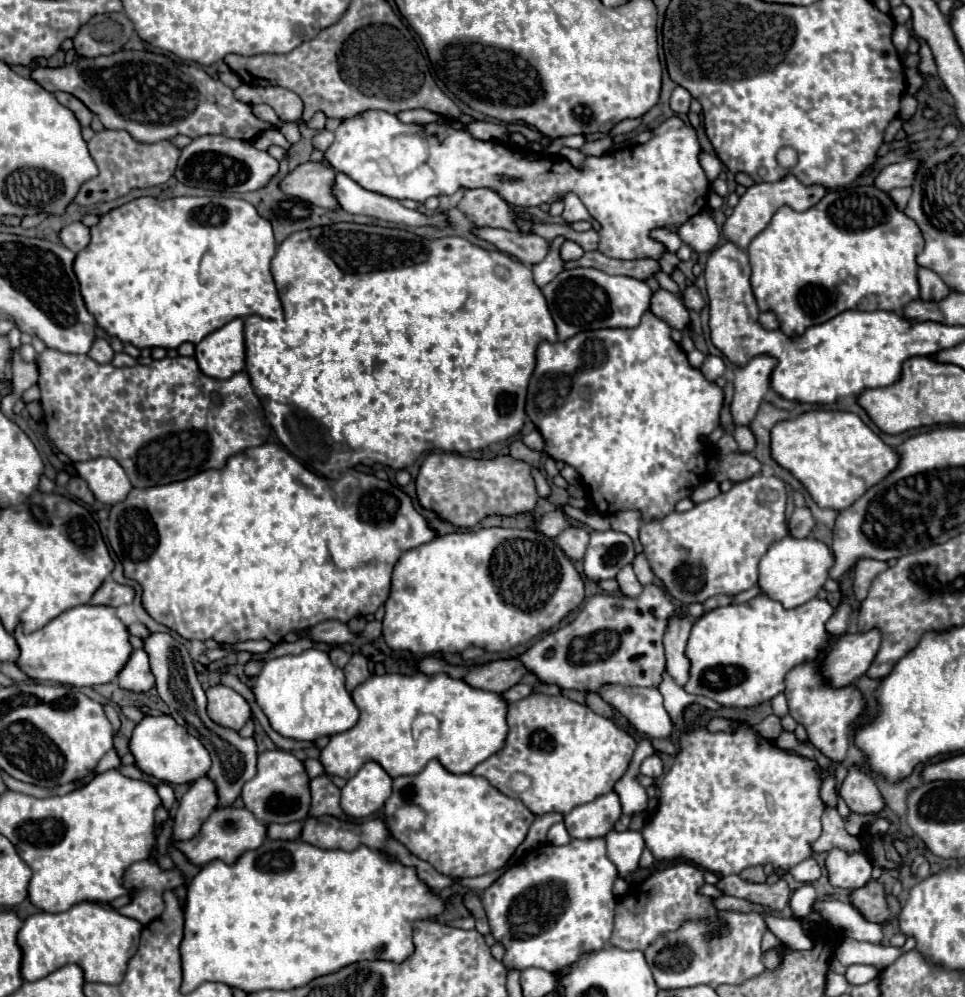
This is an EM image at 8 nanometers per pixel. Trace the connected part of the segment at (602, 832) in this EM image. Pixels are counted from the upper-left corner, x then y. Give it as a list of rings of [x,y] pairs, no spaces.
[[[612,790],[598,796],[594,802],[576,806],[564,816],[564,826],[572,838],[602,838],[606,836],[618,818],[622,816],[622,804]]]

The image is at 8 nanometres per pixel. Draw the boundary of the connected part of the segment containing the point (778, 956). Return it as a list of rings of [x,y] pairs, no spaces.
[[[784,942],[778,944],[778,950],[768,950],[768,952],[764,952],[764,954],[762,954],[762,964],[764,964],[764,968],[766,968],[766,970],[776,970],[776,968],[782,964],[782,958],[784,958],[788,952],[790,952],[790,948],[788,948]]]

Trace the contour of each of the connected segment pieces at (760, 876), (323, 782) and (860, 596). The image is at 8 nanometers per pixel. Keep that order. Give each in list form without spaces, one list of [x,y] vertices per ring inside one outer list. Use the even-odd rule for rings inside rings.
[[[762,866],[746,868],[746,870],[740,874],[740,878],[742,878],[742,880],[748,880],[748,882],[766,882],[766,876],[764,876]]]
[[[328,776],[312,778],[310,788],[312,788],[312,810],[310,810],[310,816],[332,814],[336,818],[346,820],[346,814],[340,808],[338,788],[332,784],[332,780]]]
[[[862,558],[856,562],[856,574],[854,574],[854,596],[858,602],[862,602],[868,594],[868,588],[872,580],[888,568],[888,562],[874,560],[874,558]]]

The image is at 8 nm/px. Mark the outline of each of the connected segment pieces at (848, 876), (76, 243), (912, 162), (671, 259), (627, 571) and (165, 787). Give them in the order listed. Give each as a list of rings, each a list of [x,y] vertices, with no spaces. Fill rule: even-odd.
[[[830,850],[826,870],[830,884],[840,888],[862,888],[872,878],[872,862],[864,852],[846,854],[842,850]]]
[[[74,222],[60,232],[60,240],[72,252],[80,252],[90,244],[90,228],[82,222]]]
[[[908,158],[902,160],[894,166],[886,166],[878,178],[876,178],[876,188],[890,192],[892,188],[902,188],[902,186],[912,186],[914,184],[914,170],[918,170],[918,160],[916,158]]]
[[[666,252],[666,254],[662,254],[662,258],[658,260],[660,262],[660,266],[662,266],[662,270],[666,272],[666,274],[672,274],[674,272],[674,268],[678,266],[678,256],[676,254],[672,254],[672,252]]]
[[[632,564],[630,566],[624,566],[618,576],[616,576],[616,582],[620,586],[620,592],[626,594],[626,596],[638,596],[642,592],[642,584],[638,582],[634,570],[632,570]]]
[[[167,783],[154,784],[162,804],[167,811],[169,811],[175,803],[175,794],[172,787]]]

